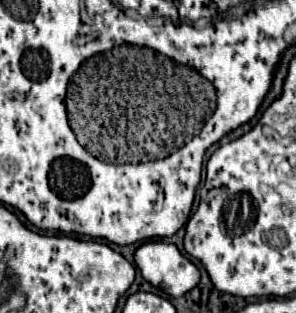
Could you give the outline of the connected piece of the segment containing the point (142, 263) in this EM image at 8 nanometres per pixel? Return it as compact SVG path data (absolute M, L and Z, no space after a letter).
M148 241L136 249L134 261L142 277L170 297L182 297L200 281L196 265L172 243Z

